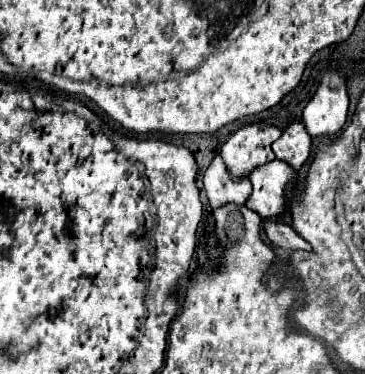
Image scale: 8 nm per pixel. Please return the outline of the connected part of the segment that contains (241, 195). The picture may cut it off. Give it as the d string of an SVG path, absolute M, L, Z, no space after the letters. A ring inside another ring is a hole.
M217 153L215 159L211 161L211 165L207 167L207 171L203 175L203 187L207 193L209 205L213 209L217 209L225 203L245 205L249 191L251 191L251 183L247 177L241 177L235 181L229 175L229 169L227 169L221 153Z

